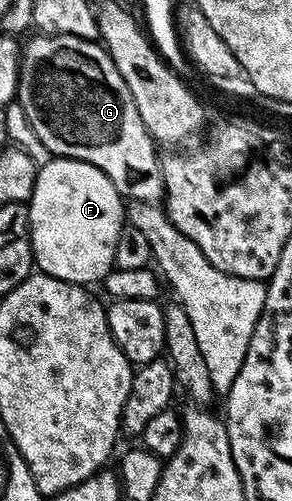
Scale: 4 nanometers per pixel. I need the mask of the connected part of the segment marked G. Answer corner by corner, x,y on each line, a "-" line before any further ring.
36,32
28,40
28,43
26,41
23,43
20,51
20,75
16,85
16,98
26,112
26,120
30,120
30,128
34,128
34,132
38,132
38,140
42,140
42,144
46,144
49,155
73,158
79,162
90,163
94,168
101,170
112,181
114,188
121,198
125,200
159,203
164,197
164,172
161,159
159,157
156,159
157,143
152,135
148,133
148,129
142,124
142,116
138,116
138,108
134,104
134,96
130,96
130,88
126,88
126,80
122,80
122,72
118,72
114,60
108,55
108,51
104,49
99,41
91,42
85,38
70,36
69,34
42,34

